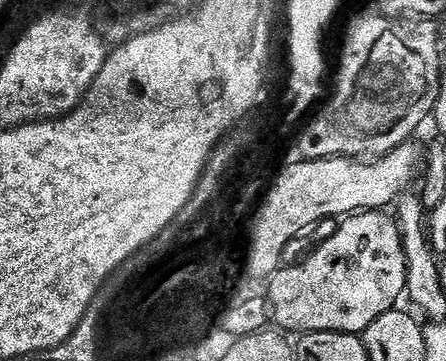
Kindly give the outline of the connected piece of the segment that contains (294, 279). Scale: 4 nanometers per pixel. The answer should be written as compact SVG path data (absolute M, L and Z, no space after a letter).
M359 211L347 216L342 225L307 261L291 269L282 267L269 279L270 311L279 330L290 335L307 333L353 333L361 335L370 323L393 310L406 292L406 259L401 231L393 216L386 211Z

